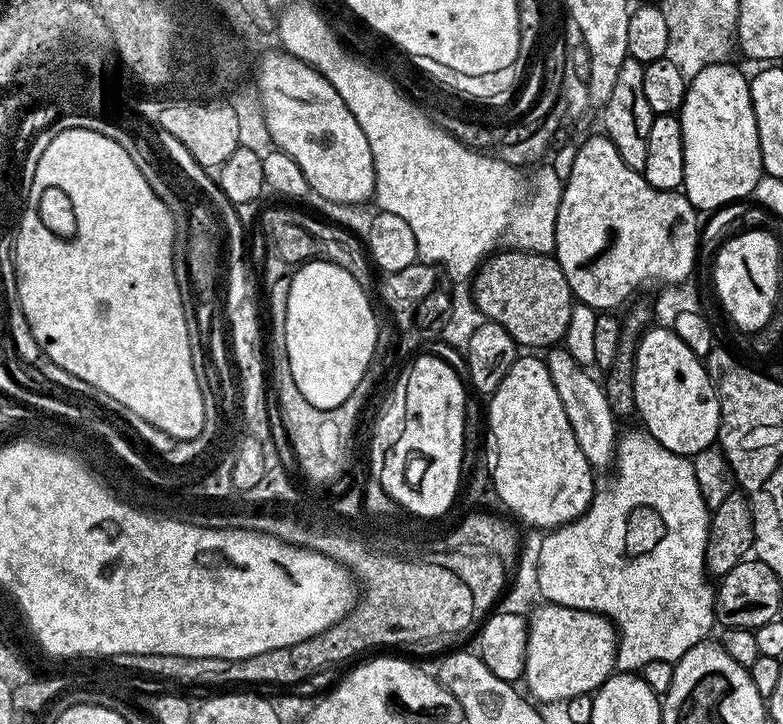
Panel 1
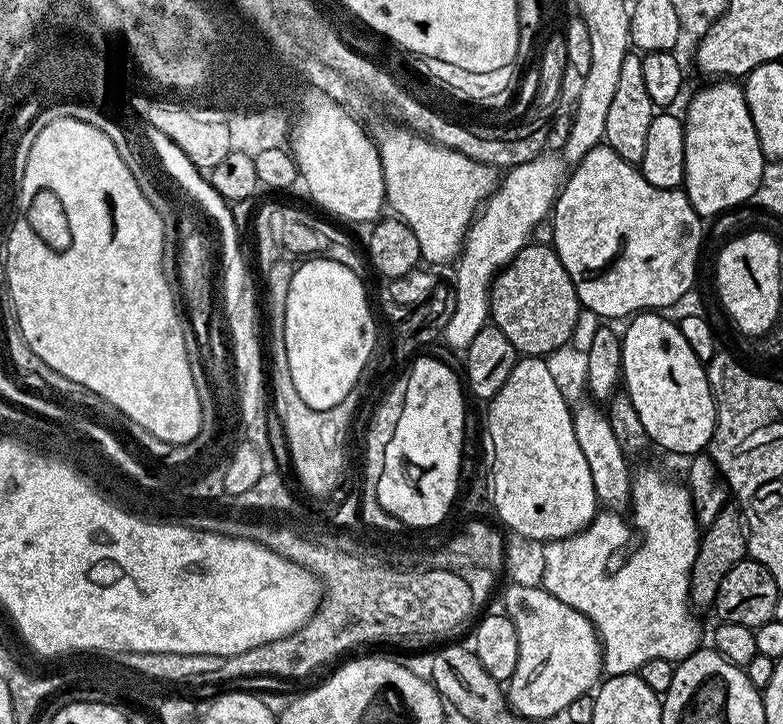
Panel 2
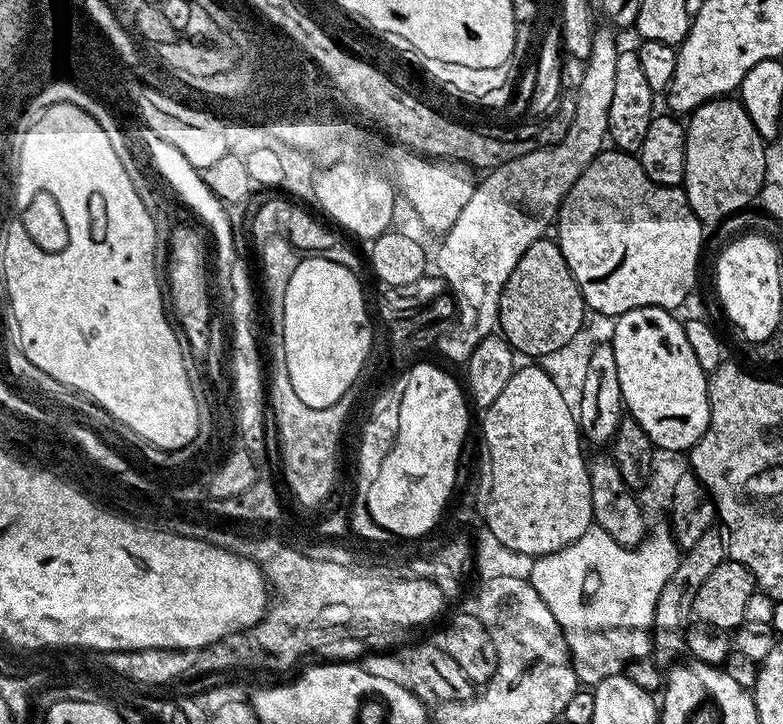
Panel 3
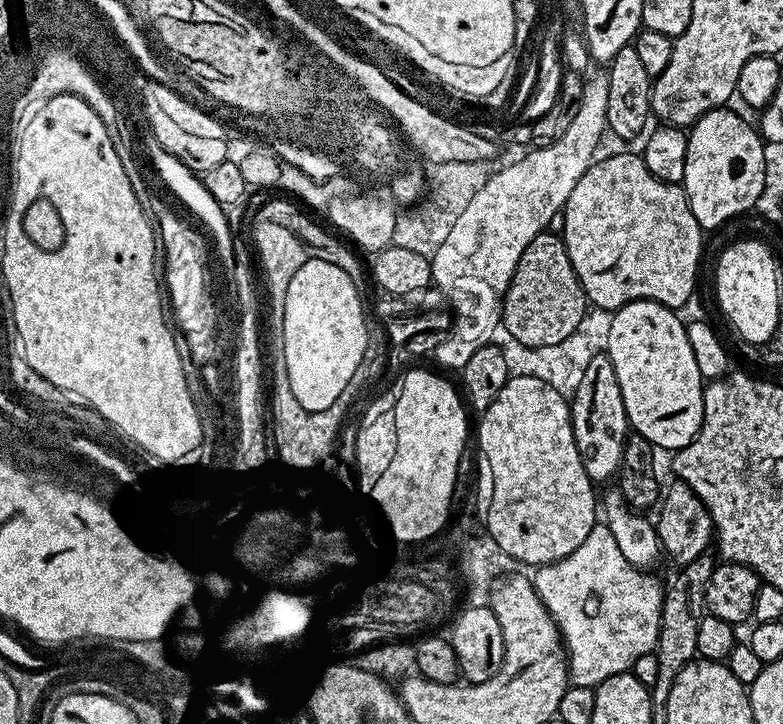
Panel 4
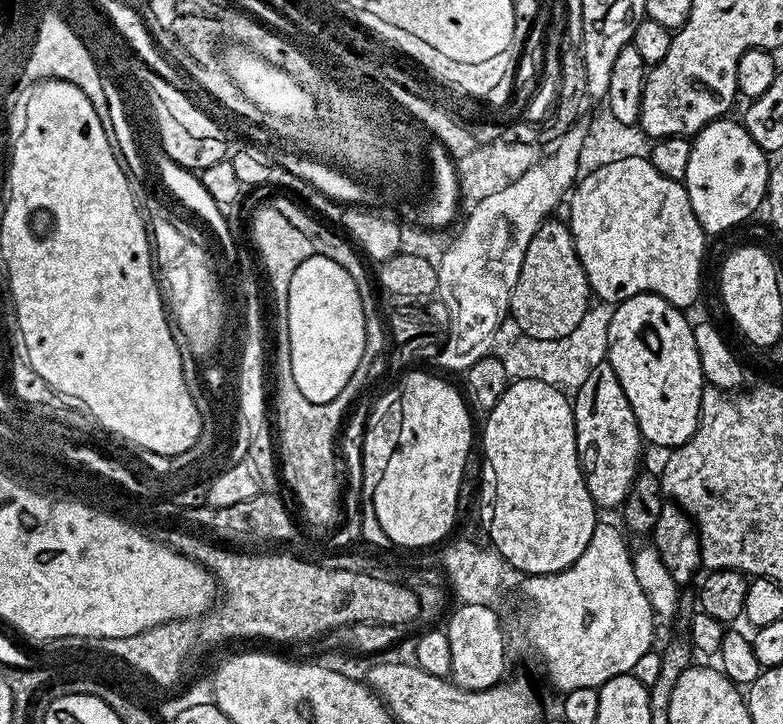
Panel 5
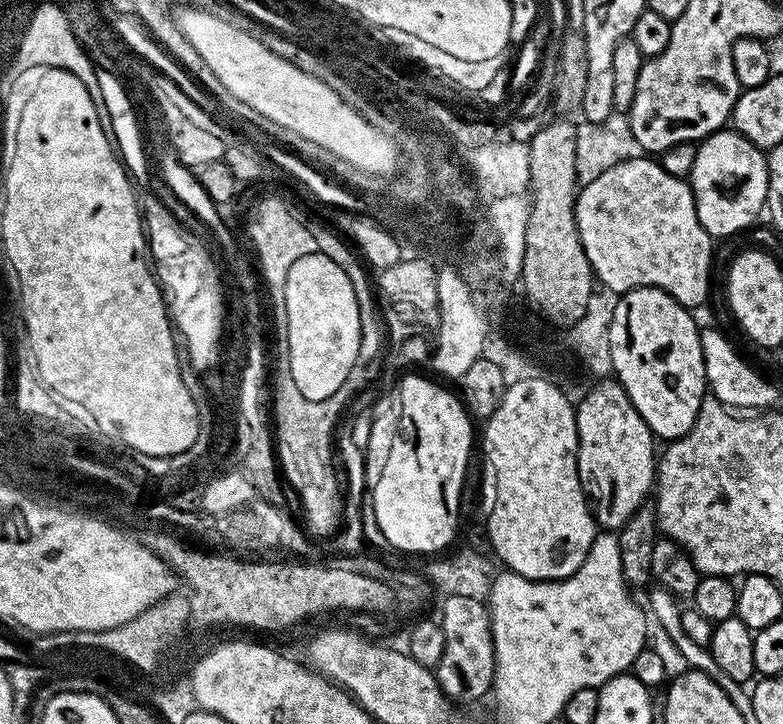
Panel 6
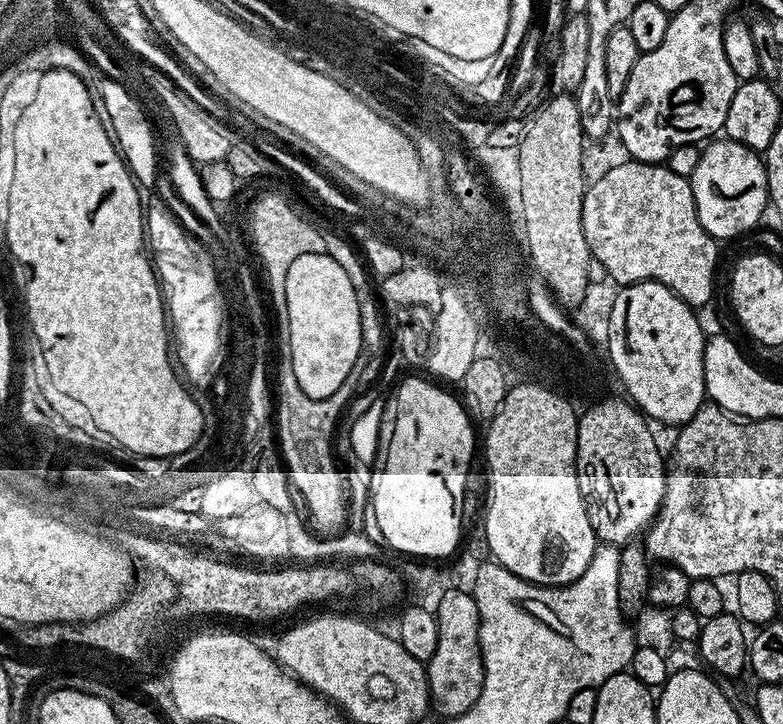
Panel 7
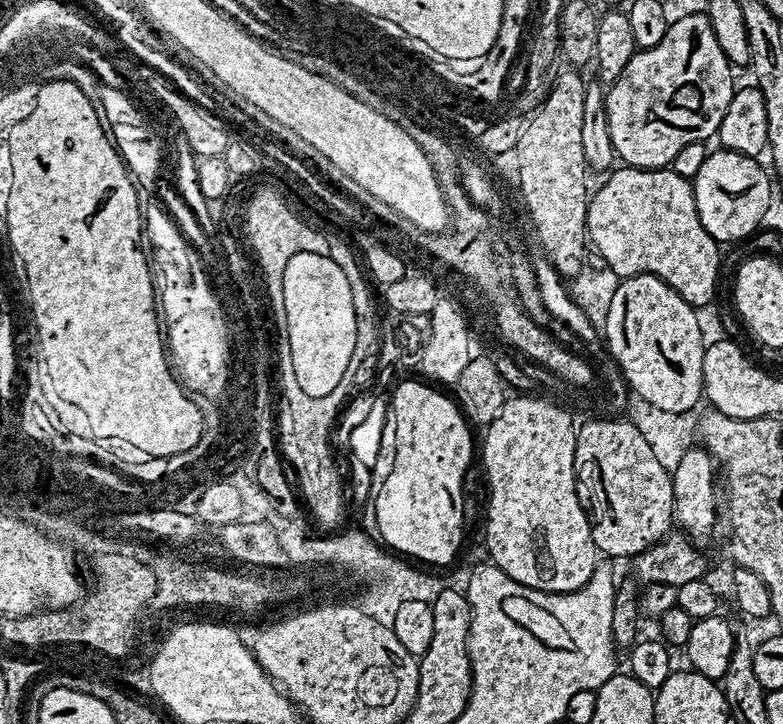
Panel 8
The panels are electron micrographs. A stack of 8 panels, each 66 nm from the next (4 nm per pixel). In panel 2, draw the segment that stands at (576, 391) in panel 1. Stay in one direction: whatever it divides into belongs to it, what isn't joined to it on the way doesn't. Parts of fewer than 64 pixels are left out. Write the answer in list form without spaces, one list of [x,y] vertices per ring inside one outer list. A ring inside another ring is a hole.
[[[586,398],[579,399],[572,409],[574,434],[578,446],[581,447],[582,454],[585,455],[586,464],[590,468],[597,501],[607,511],[625,513],[629,509],[631,501],[632,469],[630,470],[628,466],[628,457],[618,446],[618,442],[615,441],[614,432],[610,429],[607,415],[597,403]]]

